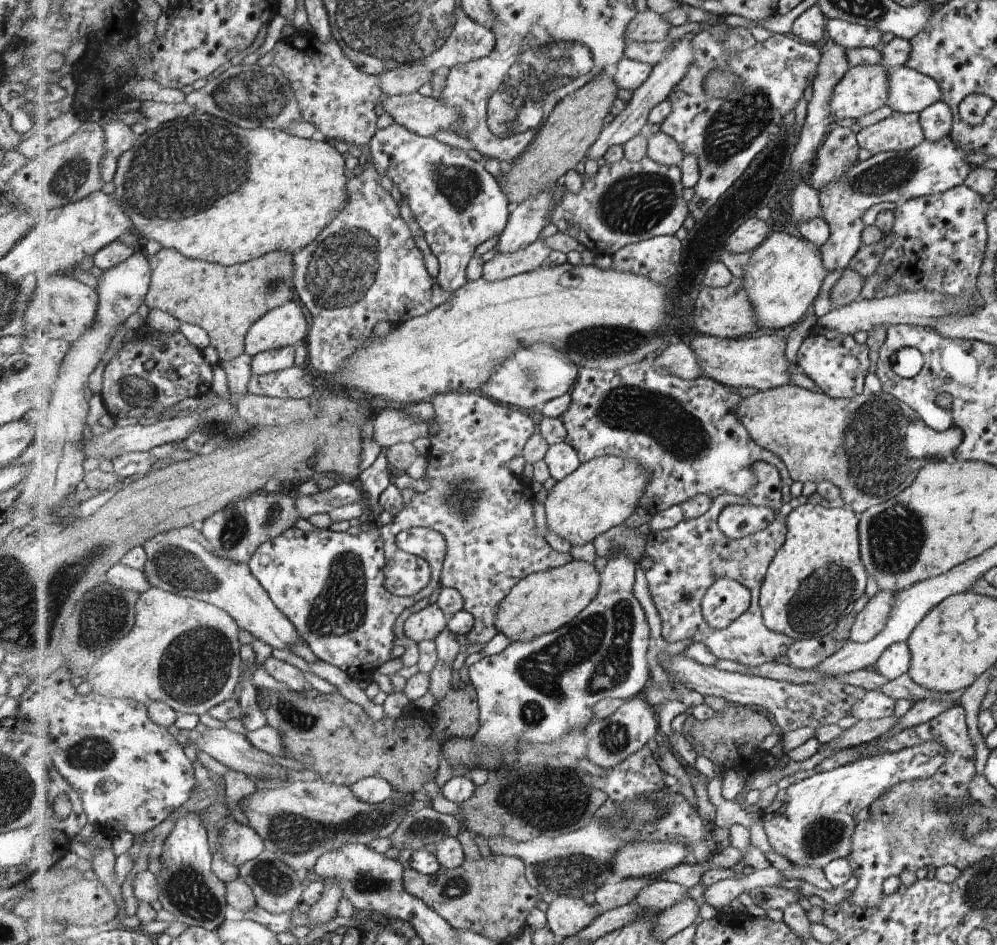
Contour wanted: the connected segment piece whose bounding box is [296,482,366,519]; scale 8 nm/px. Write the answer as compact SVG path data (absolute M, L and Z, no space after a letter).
M351 482L338 483L324 491L317 491L312 495L299 495L296 498L297 508L301 512L300 518L311 518L317 512L330 513L333 509L350 504L365 502L363 490Z

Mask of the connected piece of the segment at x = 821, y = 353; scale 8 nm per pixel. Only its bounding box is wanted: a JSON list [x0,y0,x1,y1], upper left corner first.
[798,326,871,399]

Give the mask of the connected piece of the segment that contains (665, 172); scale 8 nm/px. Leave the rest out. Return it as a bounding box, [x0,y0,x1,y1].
[551,156,691,256]

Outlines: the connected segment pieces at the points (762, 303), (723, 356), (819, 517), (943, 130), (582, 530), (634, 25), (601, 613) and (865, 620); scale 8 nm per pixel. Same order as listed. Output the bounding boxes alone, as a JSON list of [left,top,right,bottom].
[[742,231,829,330],[690,333,791,391],[760,503,869,641],[917,100,952,142],[544,456,649,546],[627,9,673,43],[469,556,652,774],[850,590,895,644]]

